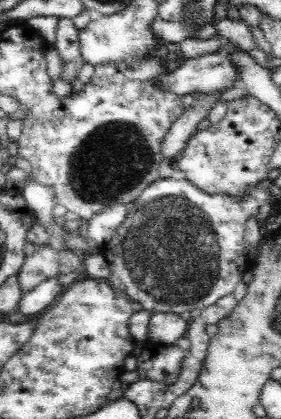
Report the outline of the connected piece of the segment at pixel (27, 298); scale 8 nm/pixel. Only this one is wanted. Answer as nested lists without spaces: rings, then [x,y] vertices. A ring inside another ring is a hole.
[[[59,276],[44,280],[34,289],[23,293],[19,302],[19,310],[25,316],[37,317],[46,308],[52,306],[57,297],[63,293],[66,286],[58,280]]]

